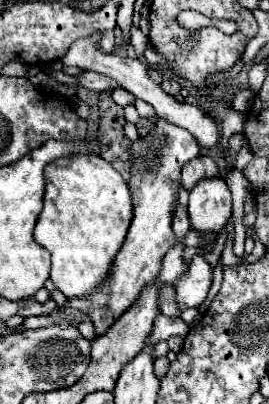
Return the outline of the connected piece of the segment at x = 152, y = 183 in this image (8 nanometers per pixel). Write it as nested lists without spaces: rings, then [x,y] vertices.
[[[158,119],[154,127],[148,131],[148,135],[132,141],[130,145],[132,155],[132,167],[130,167],[130,189],[134,199],[134,219],[128,231],[128,237],[116,255],[116,261],[112,265],[112,273],[102,289],[96,289],[92,295],[84,299],[70,299],[68,307],[84,311],[94,327],[96,335],[102,335],[138,297],[140,289],[152,283],[160,271],[160,261],[174,245],[174,231],[172,231],[172,215],[178,201],[178,193],[182,189],[180,185],[180,169],[200,155],[198,143],[194,143],[194,137],[182,129],[174,127],[172,123]]]

